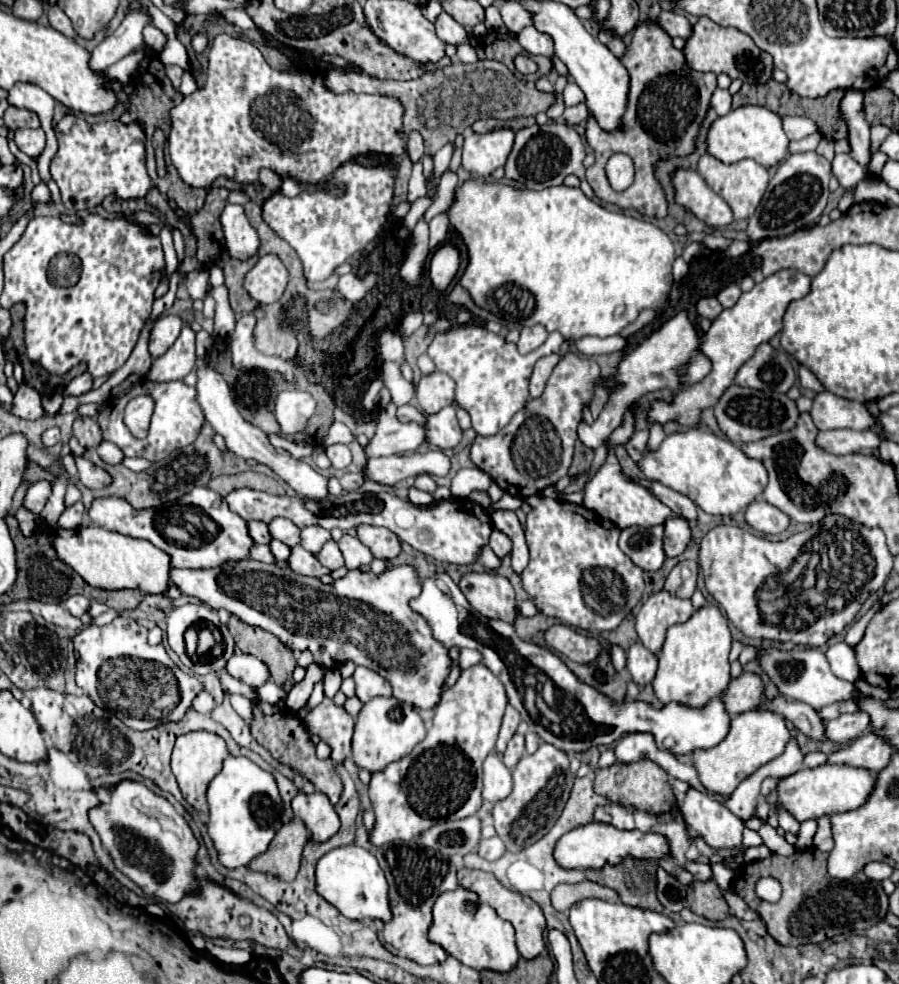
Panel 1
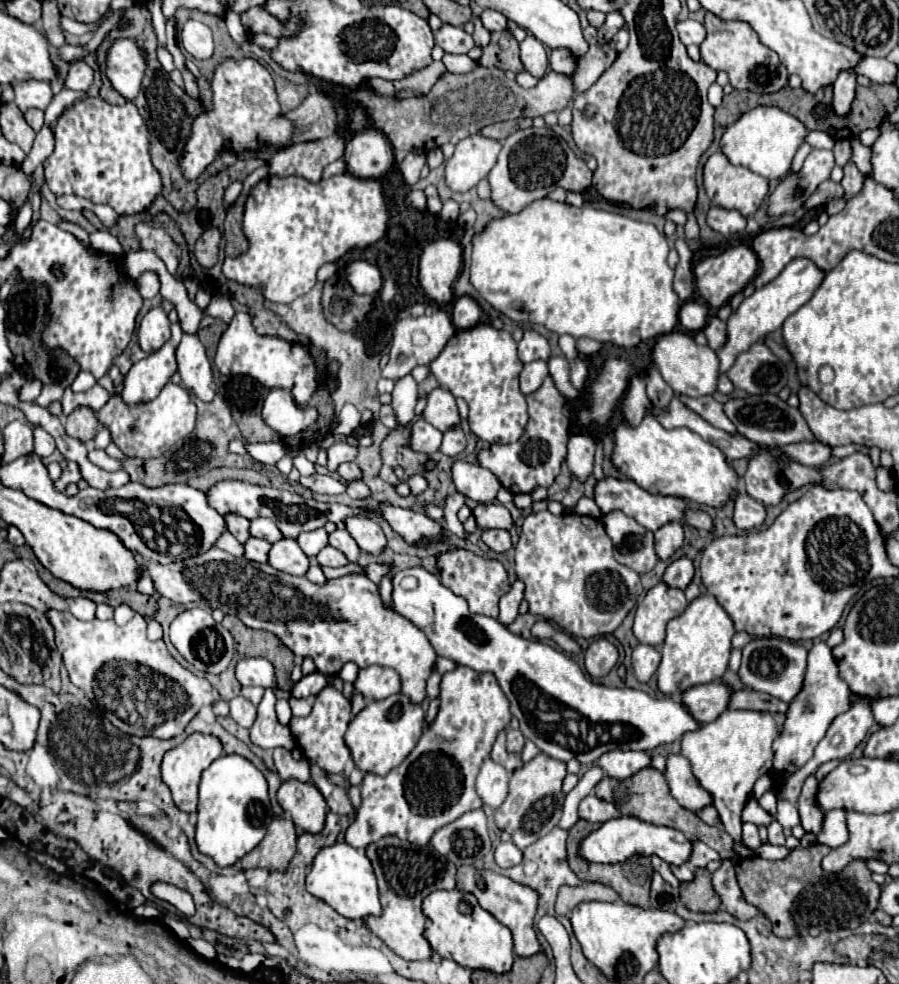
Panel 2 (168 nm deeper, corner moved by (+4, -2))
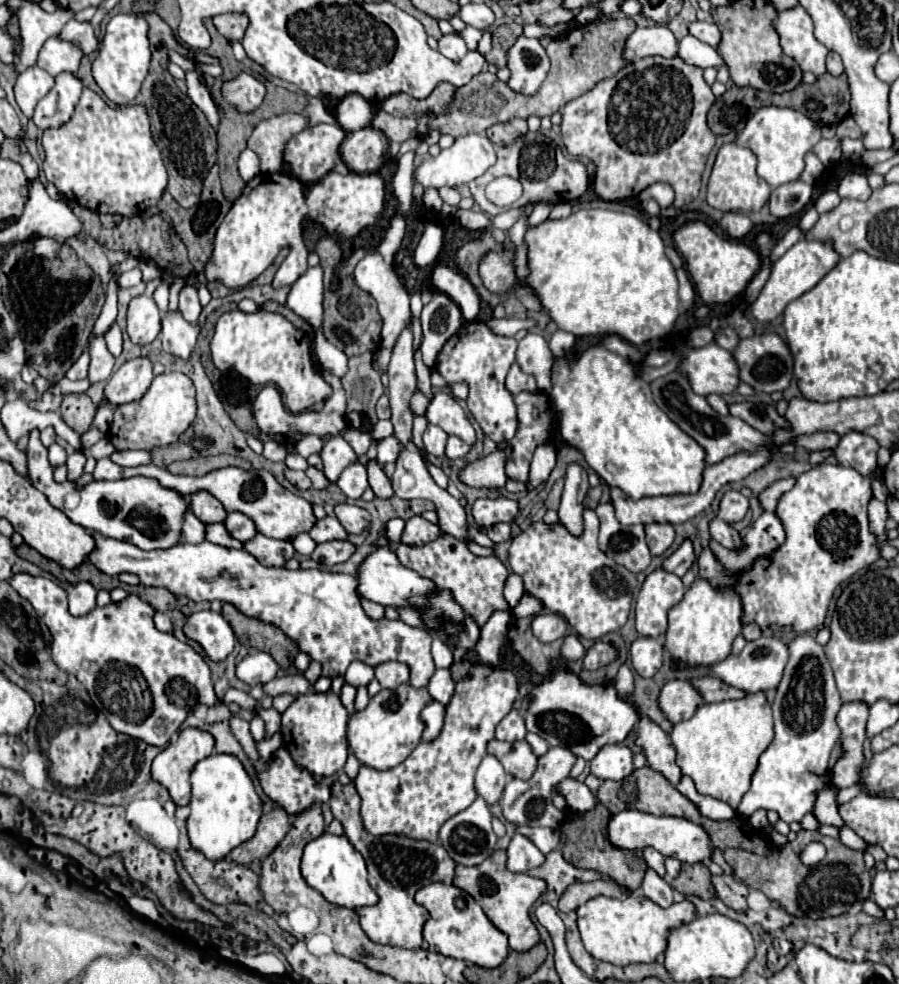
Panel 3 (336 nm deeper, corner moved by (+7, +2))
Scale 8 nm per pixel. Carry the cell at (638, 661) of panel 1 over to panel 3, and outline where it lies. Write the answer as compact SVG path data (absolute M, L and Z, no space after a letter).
M640 636L638 640L632 642L630 648L630 658L632 658L632 666L634 670L644 676L644 678L652 678L658 668L662 666L664 660L664 646L654 640L654 638L644 638Z

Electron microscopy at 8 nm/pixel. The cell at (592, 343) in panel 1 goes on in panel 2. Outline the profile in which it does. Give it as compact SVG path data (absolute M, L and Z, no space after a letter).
M477 324L471 330L457 330L455 336L447 342L443 352L429 364L437 382L451 390L455 398L463 398L469 406L469 426L471 432L489 444L509 444L515 442L527 424L527 402L519 390L519 372L523 362L517 358L517 342L505 330L495 330L489 324Z

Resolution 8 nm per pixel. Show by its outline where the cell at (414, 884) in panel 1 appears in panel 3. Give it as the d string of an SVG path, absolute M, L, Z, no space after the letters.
M332 784L332 798L330 808L336 820L344 826L344 834L350 840L350 844L364 856L368 866L368 882L372 884L372 890L378 894L376 906L364 906L358 908L360 926L370 936L370 940L378 944L388 946L402 946L402 948L420 948L424 946L422 940L422 926L430 918L428 910L424 906L418 906L414 902L414 894L418 888L432 884L432 882L444 882L452 884L454 878L454 860L450 854L440 846L432 842L422 840L408 840L404 836L372 836L364 830L360 820L360 796L354 790L354 784Z

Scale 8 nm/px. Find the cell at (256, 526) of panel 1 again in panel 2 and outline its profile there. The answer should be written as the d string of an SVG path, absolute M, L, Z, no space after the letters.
M227 514L225 516L225 520L227 520L227 530L241 542L241 544L245 544L245 540L249 540L251 536L249 536L249 520L245 520L243 516L237 516L237 514Z

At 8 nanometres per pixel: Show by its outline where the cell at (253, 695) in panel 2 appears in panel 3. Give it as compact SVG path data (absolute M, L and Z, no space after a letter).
M288 674L282 678L274 678L270 682L264 684L264 690L268 696L278 696L278 694L292 694L292 696L300 696L312 690L312 682L308 682L304 678L304 674Z

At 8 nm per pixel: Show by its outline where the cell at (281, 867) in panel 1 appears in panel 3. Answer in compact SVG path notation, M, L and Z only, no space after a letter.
M274 808L268 814L262 814L262 820L258 822L256 834L242 842L238 848L230 852L230 858L236 864L250 864L252 860L260 860L268 856L286 836L290 830L290 816L284 812L284 808Z

